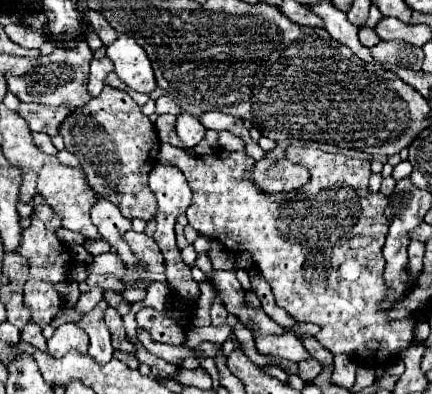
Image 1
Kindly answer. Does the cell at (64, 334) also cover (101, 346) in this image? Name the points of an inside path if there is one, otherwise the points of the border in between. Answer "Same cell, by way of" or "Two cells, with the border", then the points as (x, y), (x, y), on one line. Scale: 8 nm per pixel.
Two cells, with the border (76, 323), (79, 327), (82, 327), (89, 336), (90, 345), (88, 348), (88, 353)

